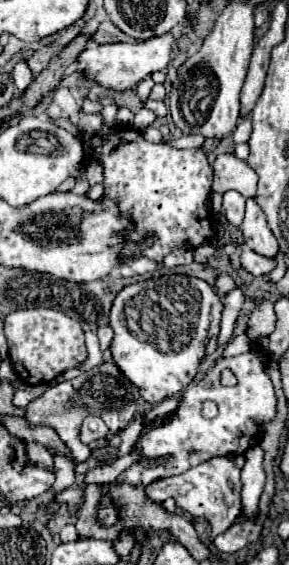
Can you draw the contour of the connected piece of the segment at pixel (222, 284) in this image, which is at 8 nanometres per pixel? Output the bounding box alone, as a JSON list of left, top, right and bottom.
[215,274,237,296]

